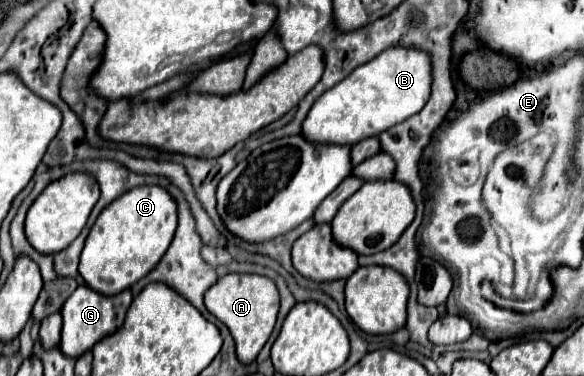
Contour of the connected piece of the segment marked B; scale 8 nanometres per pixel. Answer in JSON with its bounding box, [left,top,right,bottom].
[302,47,432,145]

